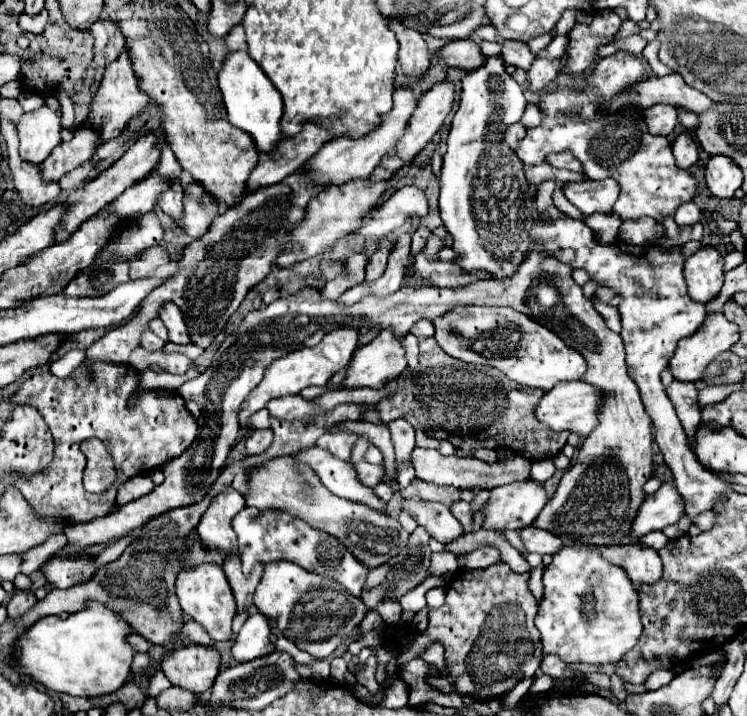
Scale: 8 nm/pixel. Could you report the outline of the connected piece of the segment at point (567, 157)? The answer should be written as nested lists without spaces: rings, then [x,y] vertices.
[[[559,152],[559,154],[553,154],[553,156],[547,156],[545,162],[553,164],[555,168],[567,168],[567,170],[573,170],[573,172],[583,172],[583,166],[577,158],[571,156],[571,152]]]

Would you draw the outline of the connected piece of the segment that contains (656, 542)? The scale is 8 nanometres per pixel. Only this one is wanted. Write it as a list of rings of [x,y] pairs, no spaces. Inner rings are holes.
[[[649,532],[649,534],[645,534],[643,538],[639,538],[639,544],[643,544],[643,546],[649,546],[649,548],[661,548],[661,546],[665,546],[669,542],[669,538],[663,534],[663,532]]]

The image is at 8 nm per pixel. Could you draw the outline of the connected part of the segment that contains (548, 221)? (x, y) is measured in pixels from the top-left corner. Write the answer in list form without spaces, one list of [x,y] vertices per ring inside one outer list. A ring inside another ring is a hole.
[[[551,206],[543,218],[539,218],[539,214],[535,216],[529,238],[531,246],[527,252],[543,248],[547,256],[557,258],[571,268],[583,268],[593,282],[605,284],[621,296],[621,338],[627,350],[629,376],[639,386],[643,406],[653,420],[655,442],[665,456],[665,464],[675,476],[675,486],[685,500],[687,514],[695,518],[697,514],[711,510],[721,494],[731,492],[731,484],[717,478],[713,472],[709,472],[697,462],[693,450],[687,446],[687,436],[675,414],[675,408],[665,394],[665,386],[659,380],[661,370],[669,366],[677,342],[685,336],[693,336],[701,328],[707,314],[705,304],[693,302],[687,294],[681,250],[661,250],[653,244],[635,246],[619,238],[613,244],[601,244],[597,242],[595,232],[585,224],[585,220],[575,220],[557,210],[555,206]]]

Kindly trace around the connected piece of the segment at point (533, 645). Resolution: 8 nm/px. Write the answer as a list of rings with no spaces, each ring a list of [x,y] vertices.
[[[505,562],[491,564],[483,570],[457,572],[447,584],[445,604],[429,610],[427,630],[417,634],[409,648],[399,650],[389,662],[387,672],[391,678],[383,686],[389,686],[399,676],[401,666],[411,658],[419,658],[431,642],[441,642],[445,646],[445,660],[451,670],[453,688],[461,686],[461,696],[471,696],[473,700],[503,696],[513,690],[519,680],[535,676],[543,660],[543,648],[541,636],[533,624],[537,600],[527,582],[529,572],[517,574]]]

